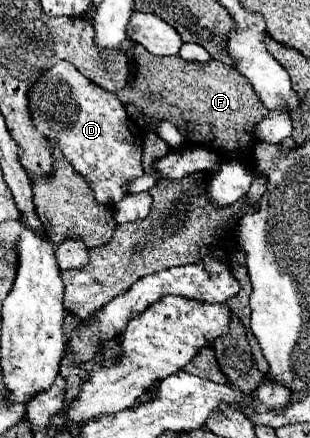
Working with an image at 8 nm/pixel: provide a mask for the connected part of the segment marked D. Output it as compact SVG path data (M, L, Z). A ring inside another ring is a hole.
M58 61L52 69L48 69L30 89L30 111L34 127L44 133L50 141L58 141L62 153L72 163L72 167L92 185L98 203L118 203L126 195L126 183L144 173L142 169L142 129L128 121L128 115L118 101L118 97L110 91L104 91L88 77L84 77L74 65L68 61Z

